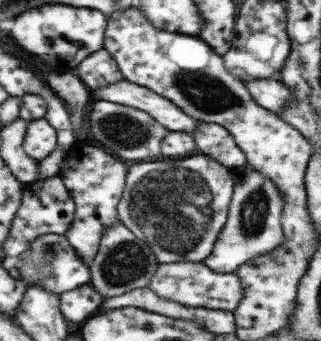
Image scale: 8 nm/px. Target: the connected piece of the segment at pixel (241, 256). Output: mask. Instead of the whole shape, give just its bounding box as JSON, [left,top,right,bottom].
[202,166,285,274]

